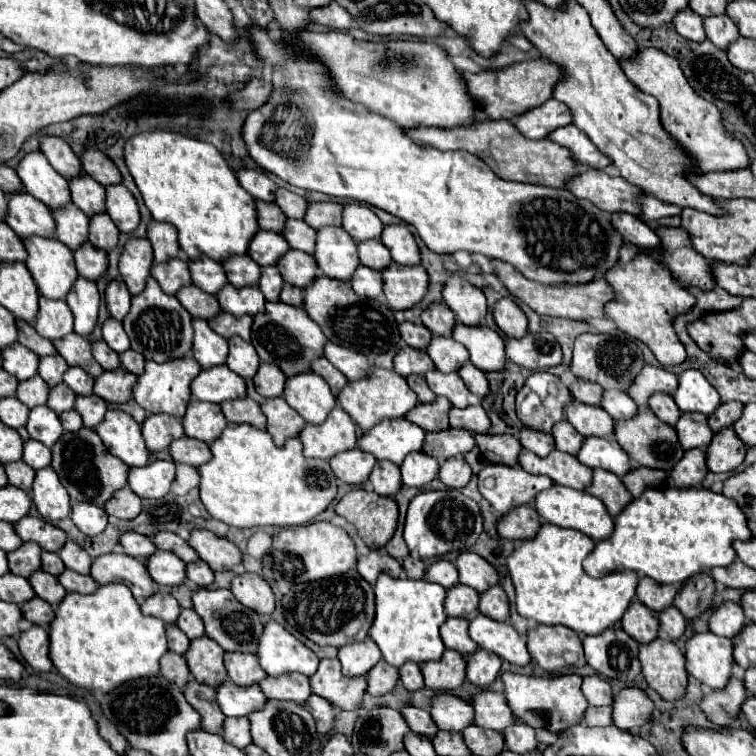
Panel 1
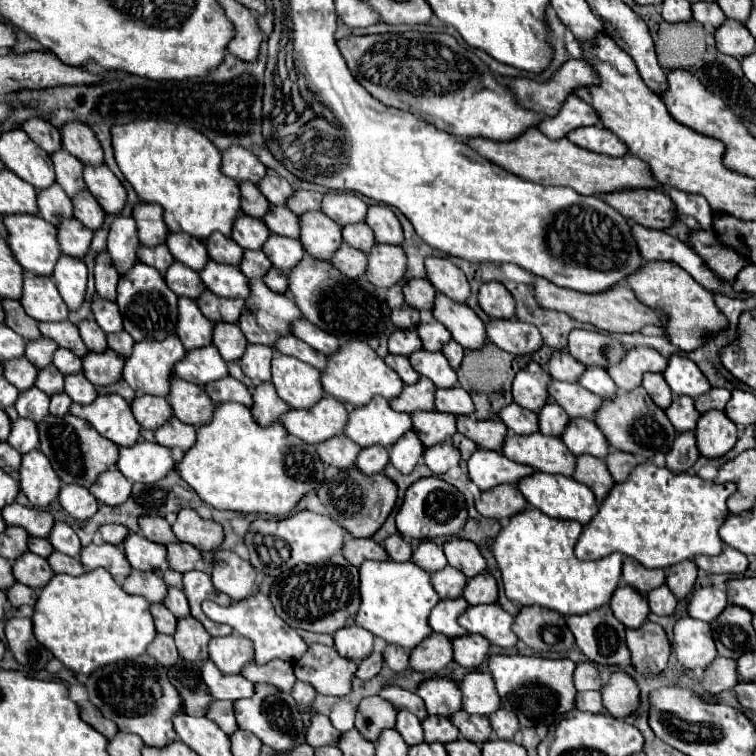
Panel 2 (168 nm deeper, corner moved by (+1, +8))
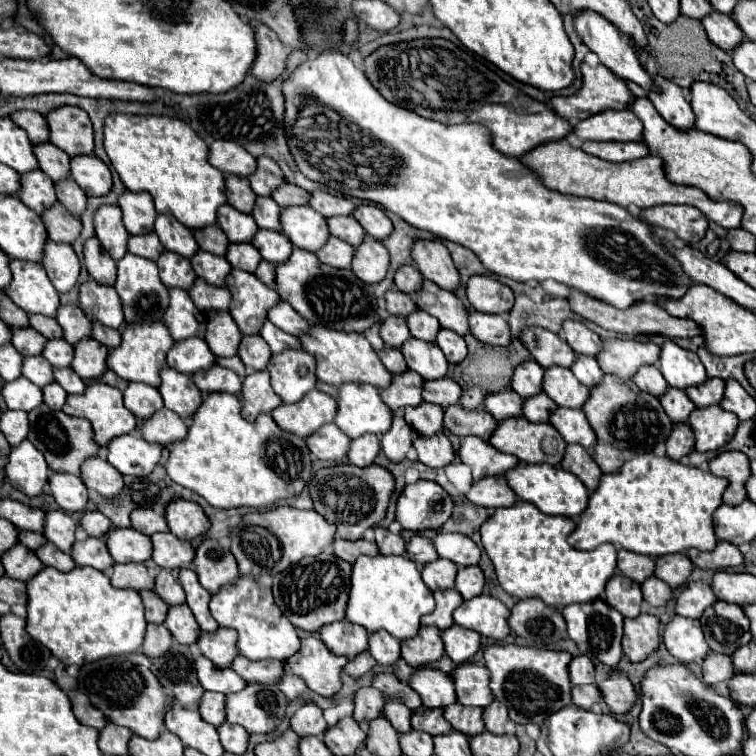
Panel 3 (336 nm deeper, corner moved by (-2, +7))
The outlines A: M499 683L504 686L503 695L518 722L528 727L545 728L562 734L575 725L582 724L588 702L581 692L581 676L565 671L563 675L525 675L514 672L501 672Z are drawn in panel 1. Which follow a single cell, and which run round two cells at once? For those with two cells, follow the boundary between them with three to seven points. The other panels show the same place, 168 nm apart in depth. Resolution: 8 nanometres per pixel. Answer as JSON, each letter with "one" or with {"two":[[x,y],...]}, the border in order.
{"A":"one"}

